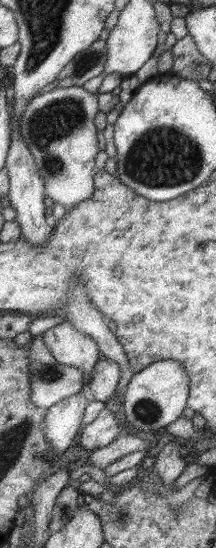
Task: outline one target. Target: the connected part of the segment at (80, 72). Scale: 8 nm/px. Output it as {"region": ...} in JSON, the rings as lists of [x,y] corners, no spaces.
{"region":[[[96,40],[90,47],[76,54],[56,78],[57,88],[82,86],[92,77],[105,73],[107,62],[107,41]]]}

